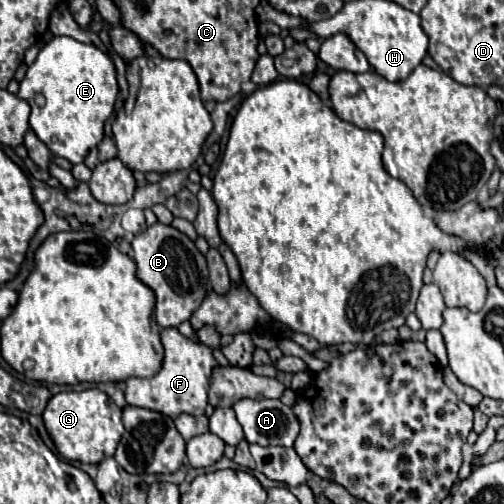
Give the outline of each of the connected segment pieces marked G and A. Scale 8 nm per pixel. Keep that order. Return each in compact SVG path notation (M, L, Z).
M96 387L80 393L70 391L54 395L48 401L42 417L58 453L68 461L100 463L102 459L114 455L116 445L124 433L122 409L116 407L114 401L110 401L110 397Z
M242 399L234 411L248 443L292 447L298 437L298 417L278 399Z

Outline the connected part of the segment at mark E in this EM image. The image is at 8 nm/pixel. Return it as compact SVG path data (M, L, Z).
M54 37L38 53L34 65L28 67L18 97L30 103L30 127L52 155L64 157L72 165L82 163L88 151L102 141L104 123L114 111L118 97L116 69L112 59L96 45L80 43L72 37Z

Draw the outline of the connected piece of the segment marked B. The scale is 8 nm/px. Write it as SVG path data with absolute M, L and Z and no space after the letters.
M154 223L152 227L146 227L144 231L140 231L134 241L132 241L132 249L134 249L134 259L138 265L138 279L142 283L146 283L154 293L156 293L156 321L160 327L178 327L182 321L188 321L190 315L200 307L200 303L206 297L206 285L208 285L208 267L206 267L206 259L204 255L196 249L194 241L180 233L178 229L174 229L172 225L164 225L164 223Z

